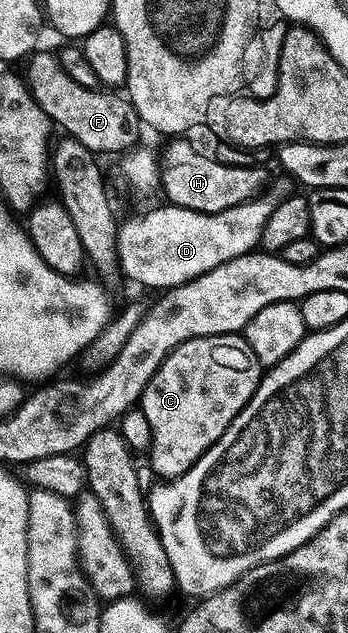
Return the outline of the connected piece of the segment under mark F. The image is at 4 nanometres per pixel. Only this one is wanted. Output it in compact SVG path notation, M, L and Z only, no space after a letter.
M36 53L29 61L26 85L38 106L48 115L52 123L61 126L70 139L83 143L96 156L124 153L137 143L143 130L137 111L126 97L87 89L77 84L61 66L58 57L52 53Z

